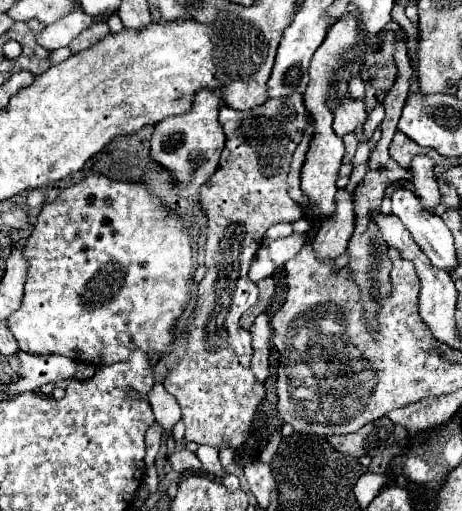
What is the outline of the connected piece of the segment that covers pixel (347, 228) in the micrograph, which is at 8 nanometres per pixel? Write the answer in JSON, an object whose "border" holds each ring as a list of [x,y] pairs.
{"border":[[[338,190],[334,220],[330,220],[330,224],[322,224],[314,238],[314,254],[318,256],[318,260],[332,262],[340,254],[344,254],[352,230],[354,230],[352,194]]]}

